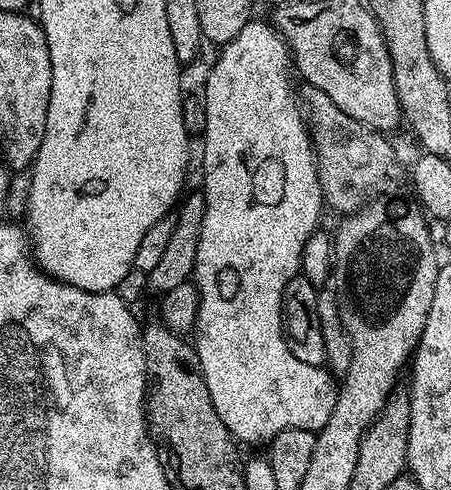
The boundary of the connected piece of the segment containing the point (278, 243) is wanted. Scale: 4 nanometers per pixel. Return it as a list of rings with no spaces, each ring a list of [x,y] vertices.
[[[258,17],[251,18],[240,33],[231,43],[225,44],[221,48],[218,60],[214,63],[214,68],[210,71],[210,76],[206,79],[206,95],[204,102],[209,108],[207,113],[207,127],[205,134],[200,139],[202,144],[202,187],[200,194],[204,197],[206,208],[204,209],[204,225],[200,225],[200,241],[196,245],[196,265],[192,282],[198,291],[198,316],[194,322],[192,332],[192,346],[198,354],[198,364],[202,370],[204,381],[208,385],[208,393],[212,397],[212,405],[224,421],[226,428],[230,430],[231,436],[239,444],[262,443],[269,444],[270,440],[289,427],[296,429],[308,429],[315,433],[320,430],[332,417],[332,409],[338,400],[339,384],[335,376],[331,374],[325,366],[317,367],[308,365],[304,361],[299,361],[288,349],[286,336],[282,330],[282,294],[284,285],[292,281],[294,275],[299,274],[302,266],[302,250],[311,235],[319,230],[318,218],[324,212],[324,200],[322,197],[322,186],[318,180],[318,160],[314,154],[314,142],[310,139],[310,129],[307,120],[304,118],[303,108],[300,106],[300,95],[294,91],[294,83],[290,80],[292,75],[292,60],[290,49],[286,46],[278,30],[269,22],[261,23]]]

